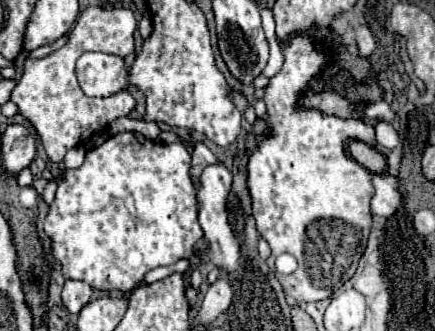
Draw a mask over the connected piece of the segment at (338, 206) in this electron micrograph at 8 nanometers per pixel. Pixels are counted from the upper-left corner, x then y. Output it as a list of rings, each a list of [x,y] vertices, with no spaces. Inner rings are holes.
[[[308,34],[292,36],[284,48],[284,58],[282,70],[270,78],[264,90],[272,134],[260,138],[250,156],[248,188],[256,228],[272,248],[266,264],[274,272],[274,260],[284,252],[292,254],[298,260],[298,268],[292,274],[274,272],[274,276],[296,302],[318,302],[330,298],[352,278],[372,226],[372,174],[350,158],[346,142],[360,140],[374,146],[376,140],[374,128],[360,120],[342,120],[310,108],[292,108],[304,86],[330,64],[330,58],[314,48]]]

